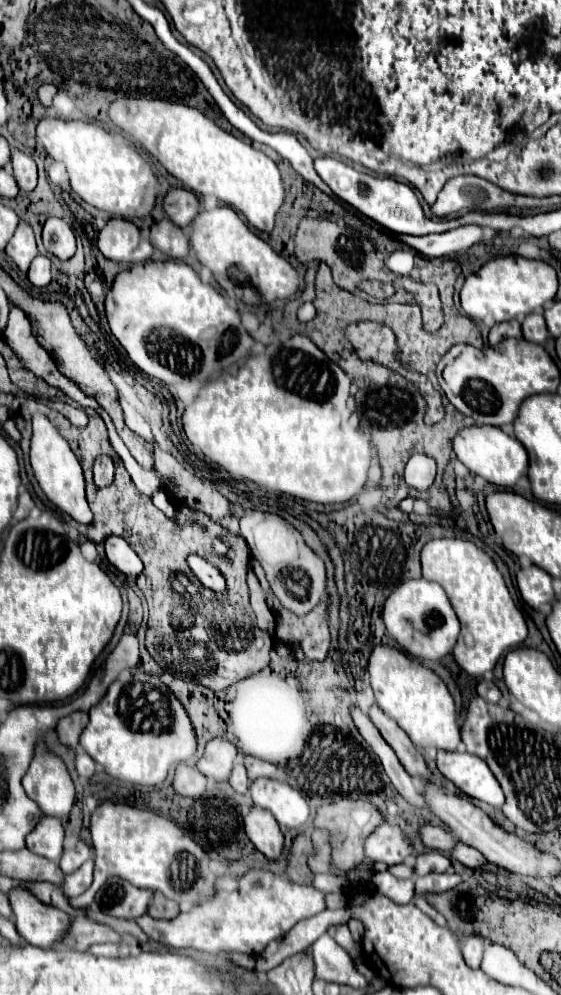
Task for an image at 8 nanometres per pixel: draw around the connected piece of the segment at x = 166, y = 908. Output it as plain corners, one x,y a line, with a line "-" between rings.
160,892
154,894
154,900
152,900
152,904
148,906
148,916
170,920
170,918
174,918
176,914
178,914
178,906
176,906
172,900
166,900

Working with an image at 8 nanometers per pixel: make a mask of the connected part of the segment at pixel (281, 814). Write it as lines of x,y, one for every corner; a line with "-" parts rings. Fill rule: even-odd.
258,778
250,786
252,800
258,808
272,812
276,822
286,828
300,828
306,824
310,816
308,802
302,798
298,790
288,786
286,782

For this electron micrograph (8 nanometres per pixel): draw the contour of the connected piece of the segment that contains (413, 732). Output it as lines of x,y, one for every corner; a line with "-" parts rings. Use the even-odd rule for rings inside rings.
376,646
368,662
368,672
378,706
410,736
416,746
434,746
448,752
460,746
460,726
454,698
432,670
392,646

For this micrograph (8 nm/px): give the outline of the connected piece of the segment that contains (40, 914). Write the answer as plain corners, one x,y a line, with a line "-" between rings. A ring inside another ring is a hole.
22,888
10,890
8,898
12,900
16,928
28,944
50,948
64,940
72,922
66,912
42,904
38,898

